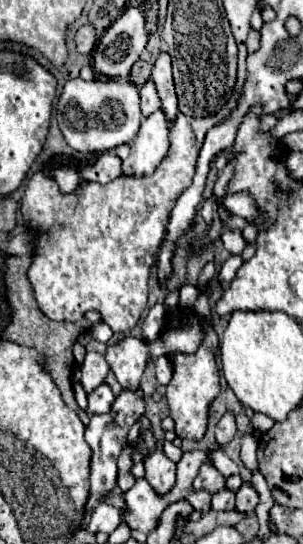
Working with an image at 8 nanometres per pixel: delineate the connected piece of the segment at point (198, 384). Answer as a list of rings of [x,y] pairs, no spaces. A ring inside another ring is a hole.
[[[176,310],[168,314],[166,330],[168,328],[184,328],[188,324],[198,324],[202,328],[204,340],[200,348],[194,354],[168,354],[174,374],[170,384],[166,386],[166,398],[168,398],[169,415],[176,422],[176,436],[190,438],[190,440],[202,440],[208,424],[208,408],[220,394],[220,376],[216,366],[216,350],[218,350],[218,334],[214,332],[210,318],[200,318],[192,310]]]

